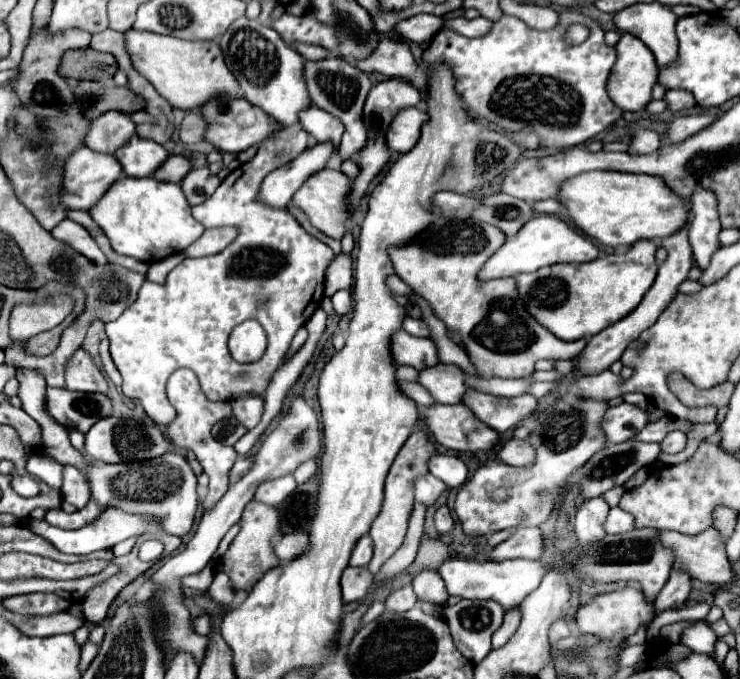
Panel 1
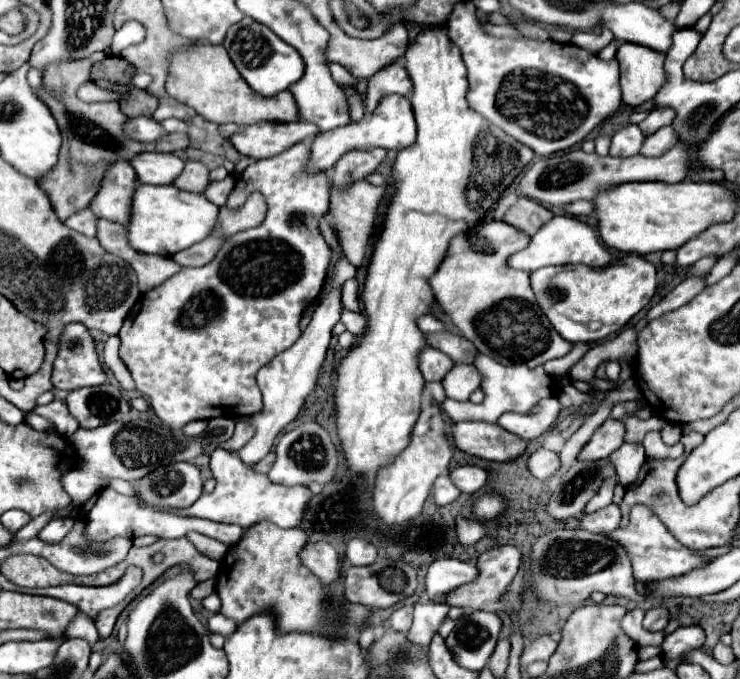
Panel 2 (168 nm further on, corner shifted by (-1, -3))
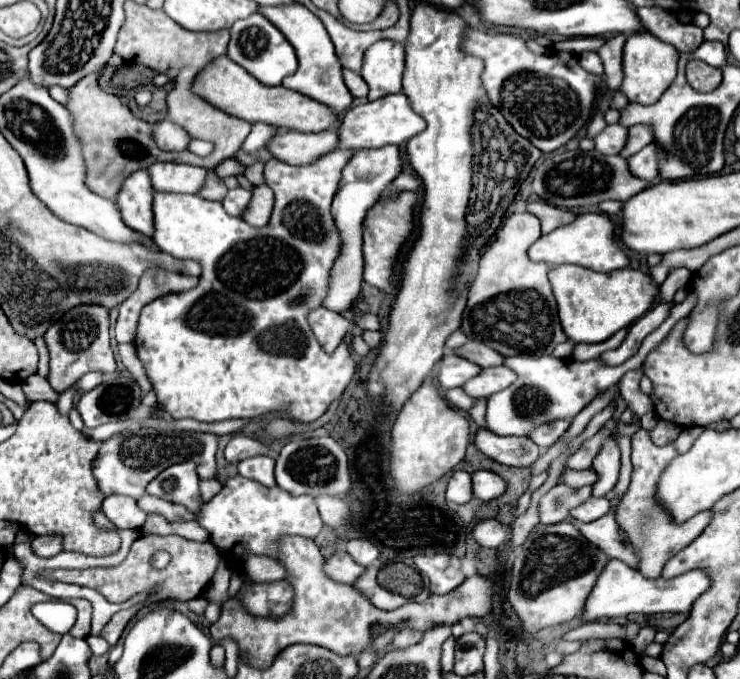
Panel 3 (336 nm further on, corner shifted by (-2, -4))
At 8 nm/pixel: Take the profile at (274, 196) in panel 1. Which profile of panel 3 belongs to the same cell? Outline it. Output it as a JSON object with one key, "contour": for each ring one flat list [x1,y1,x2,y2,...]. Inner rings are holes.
{"contour":[[404,93,386,95,376,101,368,101,364,105,350,107,342,119,338,129,340,135,340,149,378,149,382,145,402,145,414,133,422,133,424,121,414,109]]}

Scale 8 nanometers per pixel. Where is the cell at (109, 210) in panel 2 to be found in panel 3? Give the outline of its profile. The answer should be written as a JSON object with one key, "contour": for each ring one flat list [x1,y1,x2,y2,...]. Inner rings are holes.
{"contour":[[144,169,132,173,124,181,124,187,116,197,116,203,120,207,126,225,130,225,134,231,146,233,148,237,154,233,152,197,154,197,154,187,150,181,150,173]]}

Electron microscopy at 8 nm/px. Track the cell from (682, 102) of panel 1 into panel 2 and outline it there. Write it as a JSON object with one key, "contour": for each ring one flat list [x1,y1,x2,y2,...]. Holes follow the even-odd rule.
{"contour":[[655,108,651,114,639,124,639,128,649,136,657,132,661,126,669,126,675,120,675,110,673,108]]}

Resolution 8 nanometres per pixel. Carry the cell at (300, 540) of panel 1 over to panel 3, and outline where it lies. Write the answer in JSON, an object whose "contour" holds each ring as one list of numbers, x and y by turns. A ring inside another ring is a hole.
{"contour":[[336,551,326,561,324,569,330,577,334,577,334,581,342,581,342,583,354,583,366,571,366,567,354,563,354,559,344,551]]}

